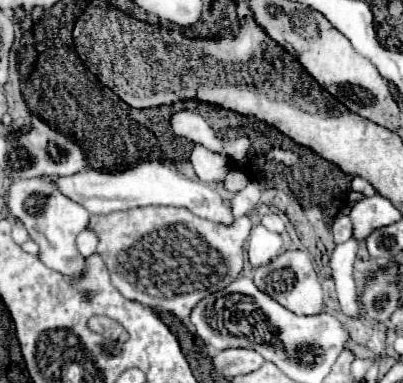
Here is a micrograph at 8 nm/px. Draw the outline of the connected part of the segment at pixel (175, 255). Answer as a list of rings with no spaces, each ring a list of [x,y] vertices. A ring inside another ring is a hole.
[[[149,205],[149,207],[135,207],[127,211],[115,211],[109,215],[91,215],[87,225],[99,239],[97,253],[105,261],[111,281],[117,291],[133,301],[143,305],[169,311],[177,315],[183,323],[191,309],[207,295],[225,289],[243,269],[243,241],[249,237],[253,221],[249,217],[239,217],[235,225],[225,227],[213,221],[201,219],[193,215],[189,209],[183,207],[163,207],[163,205]]]

